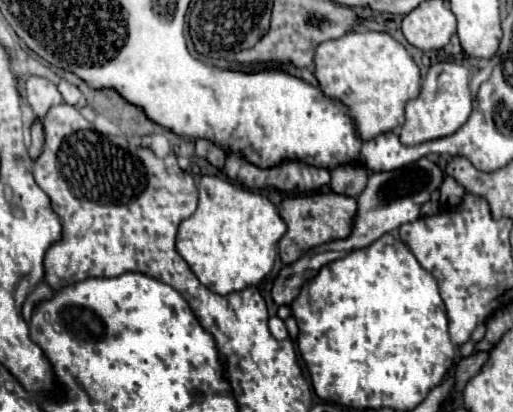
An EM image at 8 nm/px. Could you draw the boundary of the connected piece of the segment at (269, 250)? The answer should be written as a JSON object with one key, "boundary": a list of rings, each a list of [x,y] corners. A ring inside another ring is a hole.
{"boundary":[[[203,176],[199,180],[199,206],[197,210],[179,224],[177,232],[177,252],[191,266],[195,276],[213,292],[225,296],[239,292],[247,286],[257,286],[273,268],[277,258],[277,242],[285,234],[287,226],[281,220],[277,208],[269,202],[267,196],[247,190],[243,186],[225,182],[217,176]]]}

